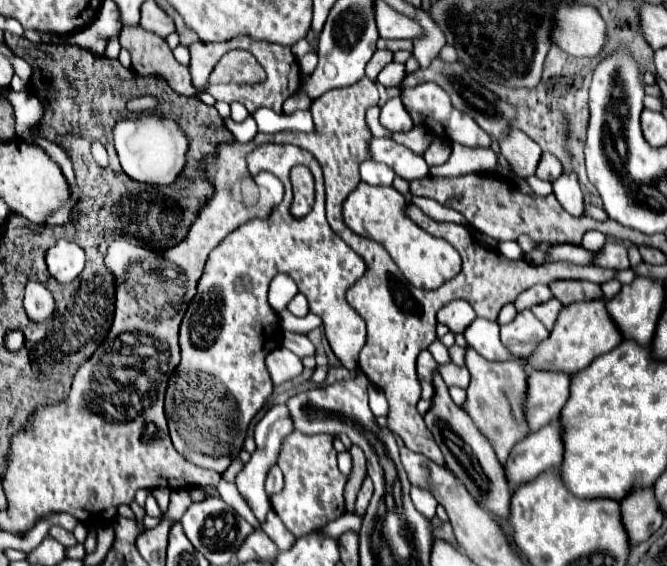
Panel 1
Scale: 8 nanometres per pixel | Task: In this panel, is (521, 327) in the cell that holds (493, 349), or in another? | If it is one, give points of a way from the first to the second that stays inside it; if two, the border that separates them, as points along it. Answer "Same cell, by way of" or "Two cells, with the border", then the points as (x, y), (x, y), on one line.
Two cells, with the border (501, 327), (499, 333), (501, 336), (502, 344), (514, 356), (526, 360)

